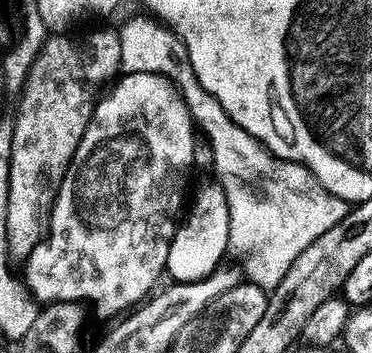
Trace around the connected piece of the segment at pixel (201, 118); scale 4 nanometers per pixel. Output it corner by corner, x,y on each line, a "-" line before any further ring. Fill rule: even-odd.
153,16
148,17
133,18
125,27
120,27
121,70
130,74
135,72
164,74
180,90
181,98
187,104
189,114
199,127
200,133
202,130
209,137
209,150
213,153
213,170
217,173
214,175
225,193
231,220
228,253
234,254
239,261
249,265
244,274
248,281
266,292
271,291
279,284
279,280
283,280
283,276
287,276
287,267
293,263
295,256
299,256
299,252
303,252
303,248
307,248
307,244
311,244
311,240
319,240
319,236
323,236
327,228
335,228
335,224
339,224
339,220
347,216
347,212
351,209
350,203
344,202
339,196
329,194
327,188
323,188
317,177
300,162
289,162
285,158
275,157
256,138
252,138
243,128
239,128
239,124
235,124
235,120
227,116
219,100
215,100
215,96
211,96
211,92
207,92
207,88
199,84
189,63
185,43
178,34
164,21
-
265,258
273,258
277,266
261,266

